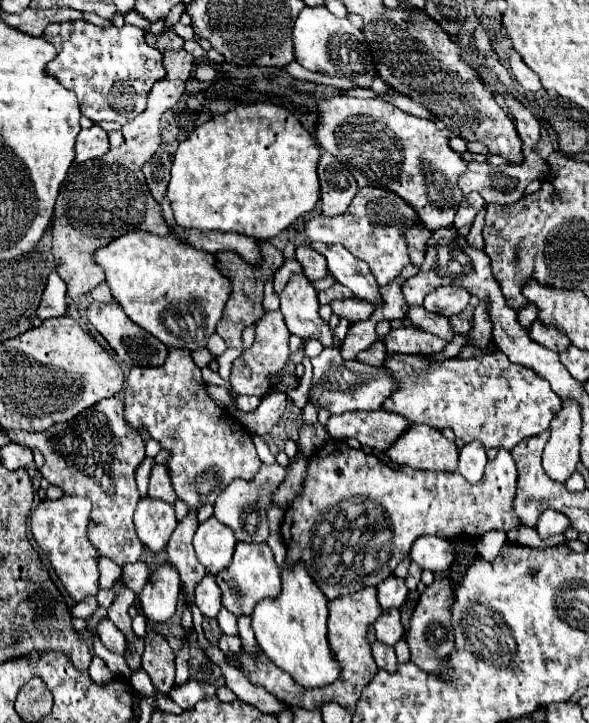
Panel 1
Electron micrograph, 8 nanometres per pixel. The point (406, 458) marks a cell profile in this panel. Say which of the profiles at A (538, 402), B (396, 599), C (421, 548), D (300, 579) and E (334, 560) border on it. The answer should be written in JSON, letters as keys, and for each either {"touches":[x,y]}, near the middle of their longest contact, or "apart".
{"A":{"touches":[427,425]},"B":"apart","C":"apart","D":"apart","E":{"touches":[426,469]}}

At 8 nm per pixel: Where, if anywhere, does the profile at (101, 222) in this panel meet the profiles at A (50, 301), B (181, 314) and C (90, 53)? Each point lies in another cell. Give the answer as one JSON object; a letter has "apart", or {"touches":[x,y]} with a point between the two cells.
{"A":{"touches":[64,283]},"B":{"touches":[119,237]},"C":{"touches":[150,90]}}

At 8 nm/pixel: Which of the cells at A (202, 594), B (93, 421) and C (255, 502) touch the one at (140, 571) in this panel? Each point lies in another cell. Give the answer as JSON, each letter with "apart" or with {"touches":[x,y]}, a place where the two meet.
{"A":"apart","B":{"touches":[130,562]},"C":"apart"}

